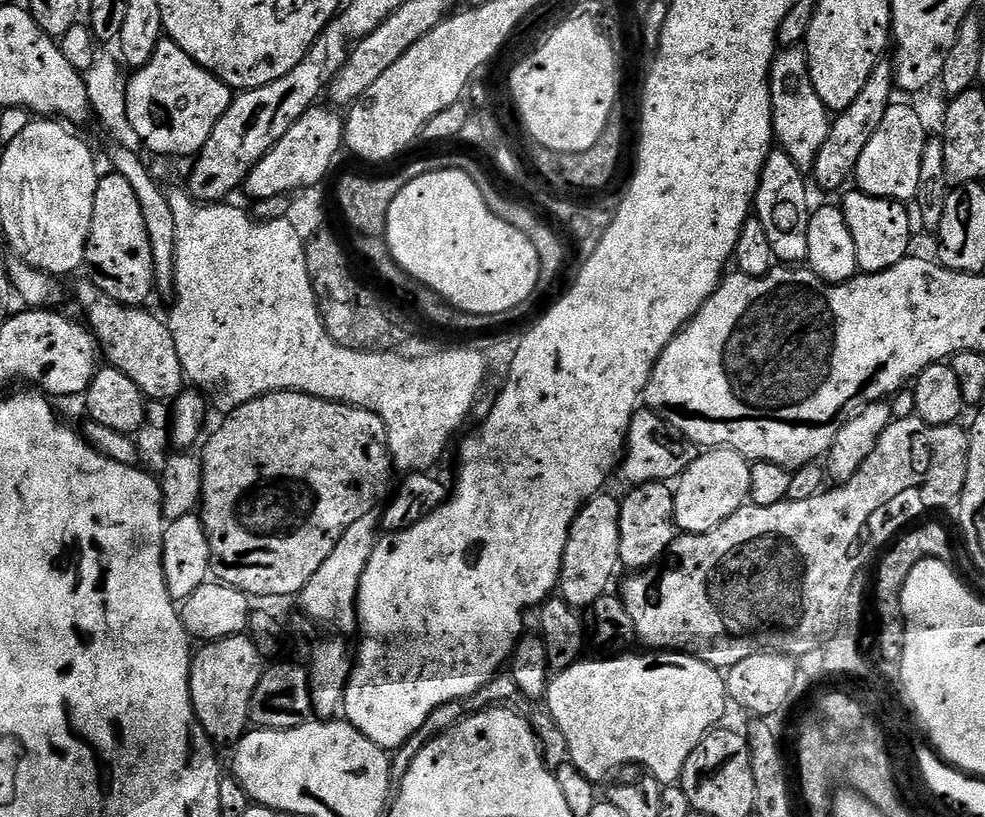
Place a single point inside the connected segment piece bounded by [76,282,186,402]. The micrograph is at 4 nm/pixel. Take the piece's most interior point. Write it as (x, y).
(133, 340)

